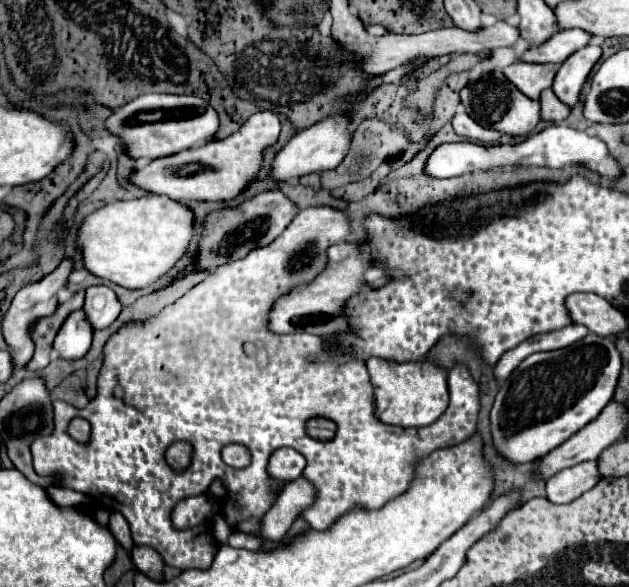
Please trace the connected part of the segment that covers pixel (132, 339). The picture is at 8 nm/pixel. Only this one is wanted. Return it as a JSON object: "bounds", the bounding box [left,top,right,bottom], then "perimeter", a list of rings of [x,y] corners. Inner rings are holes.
{"bounds":[31,208,479,570],"perimeter":[[[305,208],[305,210],[299,210],[299,214],[293,218],[293,222],[283,230],[283,234],[279,238],[275,238],[269,246],[265,248],[257,248],[253,252],[249,252],[249,256],[237,260],[237,262],[229,262],[225,266],[219,266],[215,272],[211,272],[207,276],[205,282],[197,284],[195,288],[191,288],[181,300],[177,300],[175,304],[167,306],[157,318],[145,322],[145,324],[127,324],[123,326],[117,334],[113,334],[109,338],[109,342],[105,344],[105,350],[103,350],[103,356],[105,356],[105,362],[103,362],[103,368],[99,372],[99,380],[97,380],[97,396],[81,410],[81,408],[75,408],[75,406],[69,406],[67,402],[53,402],[55,406],[55,432],[51,436],[45,436],[45,438],[37,438],[31,446],[31,452],[33,452],[33,468],[39,476],[51,476],[51,474],[61,474],[63,476],[63,486],[65,488],[71,488],[71,490],[77,490],[77,492],[83,492],[87,496],[91,496],[93,500],[97,500],[103,508],[109,508],[109,510],[117,510],[125,516],[125,520],[129,522],[131,526],[131,536],[133,536],[133,542],[139,546],[139,544],[145,544],[145,546],[153,546],[157,552],[161,552],[163,560],[167,566],[175,566],[179,570],[191,570],[191,568],[197,568],[197,570],[208,569],[212,562],[213,557],[218,551],[218,543],[215,539],[211,528],[206,522],[203,522],[199,526],[189,530],[173,530],[171,528],[171,510],[175,505],[181,501],[181,499],[189,498],[191,496],[197,496],[197,494],[206,494],[207,490],[215,480],[221,480],[223,486],[225,486],[225,492],[227,496],[223,498],[225,500],[225,510],[223,510],[223,516],[229,520],[229,528],[235,530],[235,532],[243,532],[243,534],[255,534],[261,530],[261,520],[263,520],[263,514],[275,504],[279,492],[282,492],[285,484],[269,478],[267,474],[267,460],[269,456],[273,454],[273,450],[281,448],[281,446],[289,446],[289,448],[295,448],[297,452],[301,452],[305,458],[307,458],[307,468],[303,472],[303,476],[307,480],[313,482],[313,486],[317,488],[317,500],[313,504],[313,508],[305,514],[307,520],[311,522],[311,526],[315,530],[329,530],[343,514],[351,512],[353,508],[363,508],[363,510],[379,510],[383,508],[389,500],[405,494],[415,478],[415,466],[427,458],[433,450],[439,450],[439,448],[449,448],[449,446],[455,446],[455,444],[461,444],[465,440],[469,440],[473,434],[475,434],[475,424],[477,424],[477,412],[479,412],[479,386],[475,384],[475,380],[471,378],[471,374],[467,372],[465,366],[455,366],[453,370],[448,372],[447,384],[449,390],[449,404],[447,410],[441,414],[441,418],[425,428],[399,428],[399,426],[389,426],[389,424],[383,424],[379,422],[379,418],[375,416],[373,412],[373,386],[369,382],[369,374],[367,374],[367,368],[365,364],[361,362],[349,362],[349,364],[335,364],[327,358],[319,358],[315,364],[313,362],[307,362],[307,356],[309,354],[317,354],[321,356],[321,348],[323,348],[323,342],[317,342],[317,336],[307,336],[307,334],[273,334],[267,330],[267,314],[273,306],[273,302],[285,294],[287,290],[291,290],[293,286],[297,284],[305,284],[305,282],[311,282],[315,278],[317,272],[321,272],[325,268],[325,250],[331,246],[331,244],[339,244],[339,242],[345,242],[347,240],[347,214],[341,212],[341,210],[333,210],[333,208]],[[75,416],[81,416],[85,420],[89,420],[91,428],[93,428],[93,446],[87,444],[79,444],[75,442],[65,430],[67,430],[67,424],[71,422],[71,418]],[[317,416],[327,416],[331,418],[337,426],[339,426],[339,438],[333,438],[329,442],[319,442],[319,440],[313,440],[307,436],[305,432],[305,422],[309,418],[317,418]],[[177,440],[185,440],[191,444],[193,448],[193,458],[191,458],[191,464],[189,464],[189,470],[185,472],[175,472],[173,468],[167,466],[163,454],[165,450],[169,448],[171,442],[177,442]],[[229,442],[239,442],[243,446],[249,448],[251,452],[251,464],[239,472],[238,469],[227,466],[221,458],[221,450],[225,444]]]}

